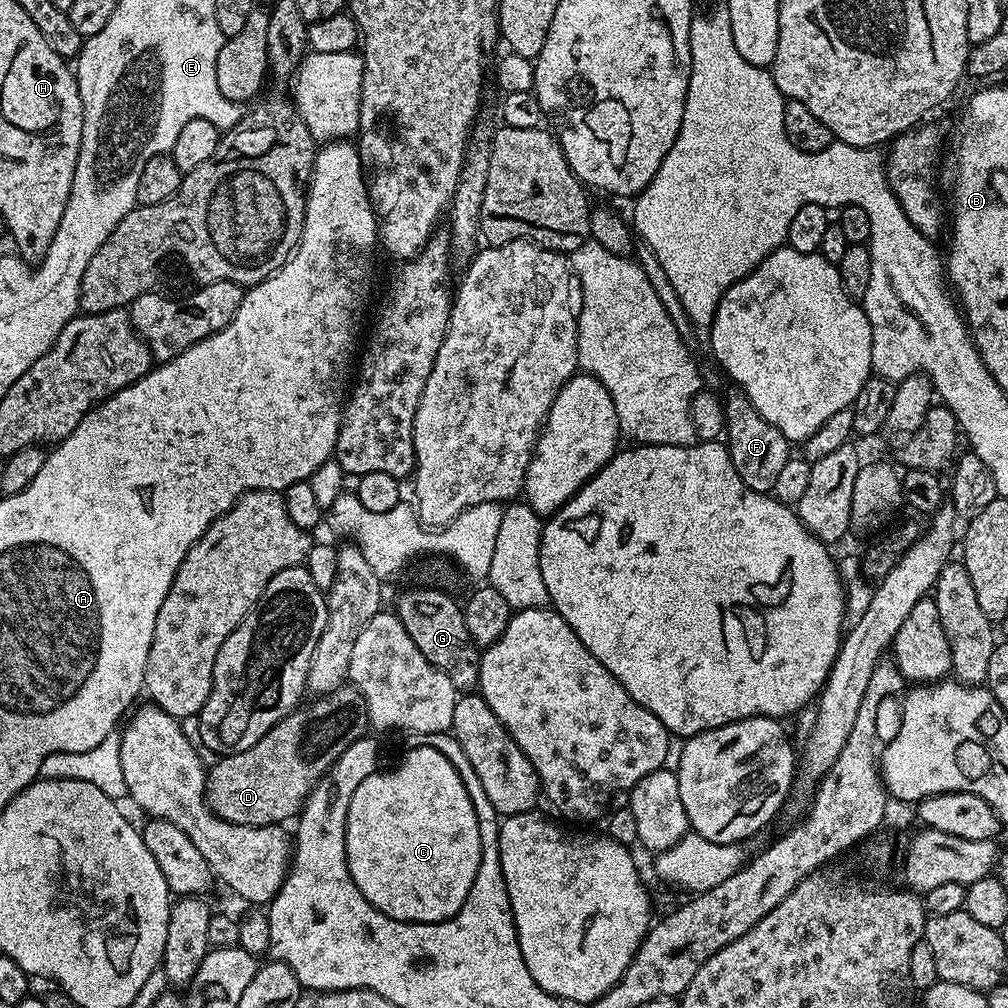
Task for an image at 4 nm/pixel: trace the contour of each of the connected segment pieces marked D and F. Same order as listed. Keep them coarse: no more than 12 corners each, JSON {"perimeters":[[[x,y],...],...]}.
{"perimeters":[[[345,682],[221,755],[204,795],[226,822],[299,817],[369,731]],[[739,390],[723,397],[738,478],[771,493],[790,441]]]}

